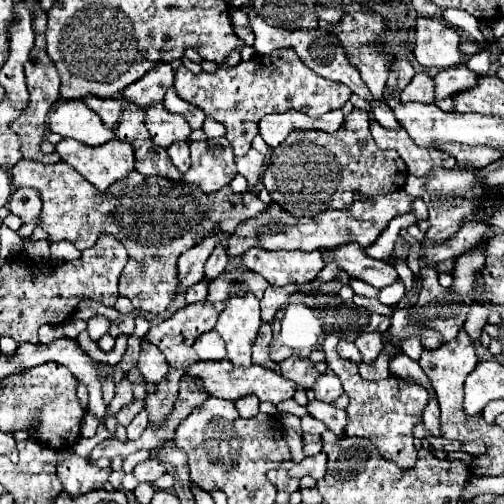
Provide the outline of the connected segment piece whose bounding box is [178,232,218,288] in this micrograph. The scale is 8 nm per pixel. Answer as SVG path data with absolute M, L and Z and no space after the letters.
M218 232L208 234L206 238L200 240L200 244L192 246L190 250L186 250L180 258L178 258L178 270L180 270L180 286L192 286L200 280L204 280L204 264L210 256L210 252L214 250L216 242L218 242Z

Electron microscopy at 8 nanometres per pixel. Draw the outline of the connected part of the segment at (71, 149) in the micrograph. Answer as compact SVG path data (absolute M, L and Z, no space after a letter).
M112 138L110 142L102 144L102 146L86 146L80 144L76 140L62 140L60 144L56 144L56 152L60 154L60 158L70 164L74 170L78 170L88 182L92 182L100 192L108 190L114 182L126 178L128 174L132 174L136 170L136 158L134 158L134 148L128 142L122 142L118 138Z

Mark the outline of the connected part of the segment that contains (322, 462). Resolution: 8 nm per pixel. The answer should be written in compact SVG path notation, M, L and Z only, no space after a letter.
M320 452L316 456L312 456L312 458L304 458L300 464L296 464L294 468L290 468L288 474L296 476L296 478L302 478L306 474L312 476L314 480L324 478L324 474L326 474L326 454Z

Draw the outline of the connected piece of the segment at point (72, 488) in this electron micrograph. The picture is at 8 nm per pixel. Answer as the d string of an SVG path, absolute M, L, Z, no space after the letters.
M72 456L68 460L58 460L58 478L62 480L64 490L70 496L80 496L98 488L104 488L108 476L110 476L110 468L98 468L98 466L90 466L90 462L86 458L80 456Z

